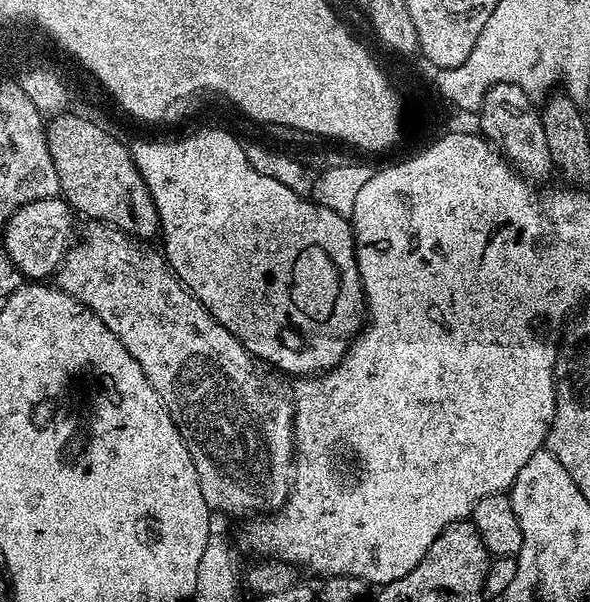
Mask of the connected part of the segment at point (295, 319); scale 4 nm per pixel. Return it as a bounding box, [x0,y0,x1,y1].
[131,129,365,375]

